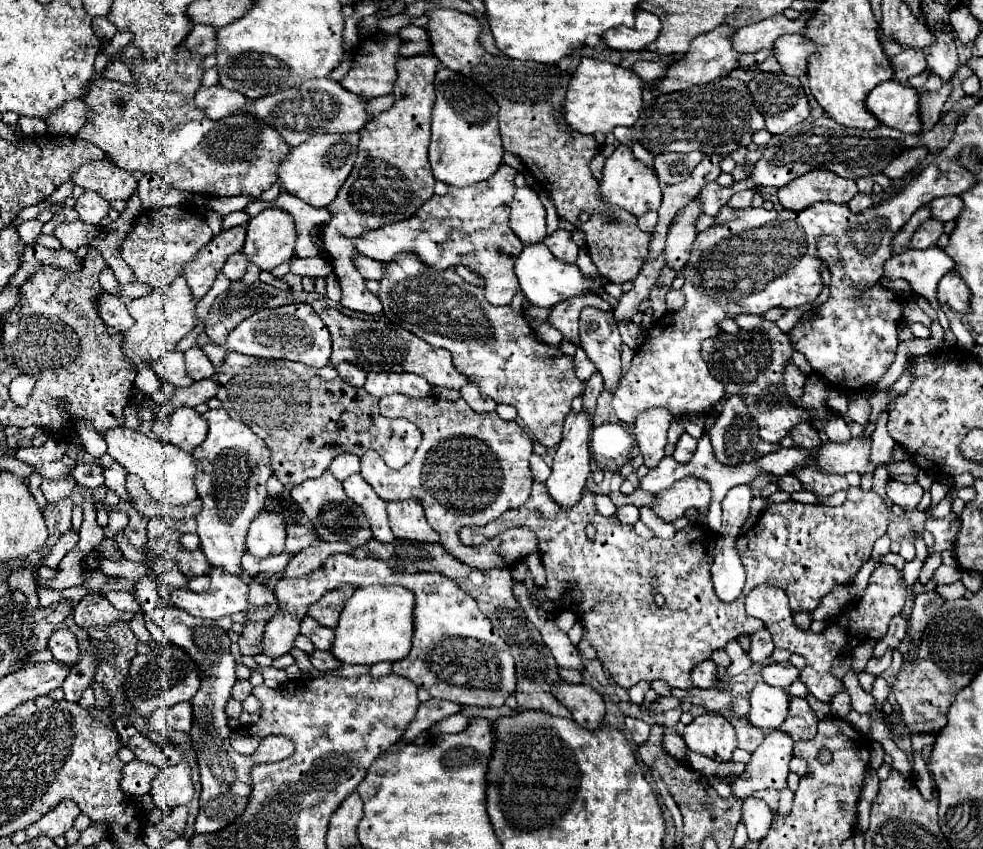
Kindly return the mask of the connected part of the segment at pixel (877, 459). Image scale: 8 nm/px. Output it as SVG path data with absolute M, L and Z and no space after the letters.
M883 411L879 414L876 428L872 435L870 461L874 467L895 462L894 459L892 459L892 449L895 445L895 441L888 435L886 428L887 422L888 412Z

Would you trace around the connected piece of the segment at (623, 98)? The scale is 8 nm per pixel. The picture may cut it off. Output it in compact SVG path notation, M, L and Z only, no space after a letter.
M584 57L572 75L566 91L564 119L580 133L602 131L608 135L614 127L632 127L642 113L642 93L646 83L630 69L618 67L610 61L598 61Z

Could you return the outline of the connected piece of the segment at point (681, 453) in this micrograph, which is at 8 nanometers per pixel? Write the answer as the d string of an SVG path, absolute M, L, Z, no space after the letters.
M684 433L680 439L678 439L678 443L676 443L676 451L674 451L674 459L678 461L678 463L688 463L688 459L694 455L694 451L696 451L696 439L694 437L690 437L688 433Z

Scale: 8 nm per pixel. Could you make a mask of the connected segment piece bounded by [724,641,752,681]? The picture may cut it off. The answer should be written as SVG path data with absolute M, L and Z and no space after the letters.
M738 641L728 643L726 653L730 655L732 665L726 669L726 673L728 673L728 675L726 675L726 679L724 679L724 681L728 681L730 677L734 677L734 675L738 675L738 673L742 673L742 671L746 671L746 669L750 669L750 667L752 667L752 661L750 661L748 653L740 647L740 643L738 643Z

